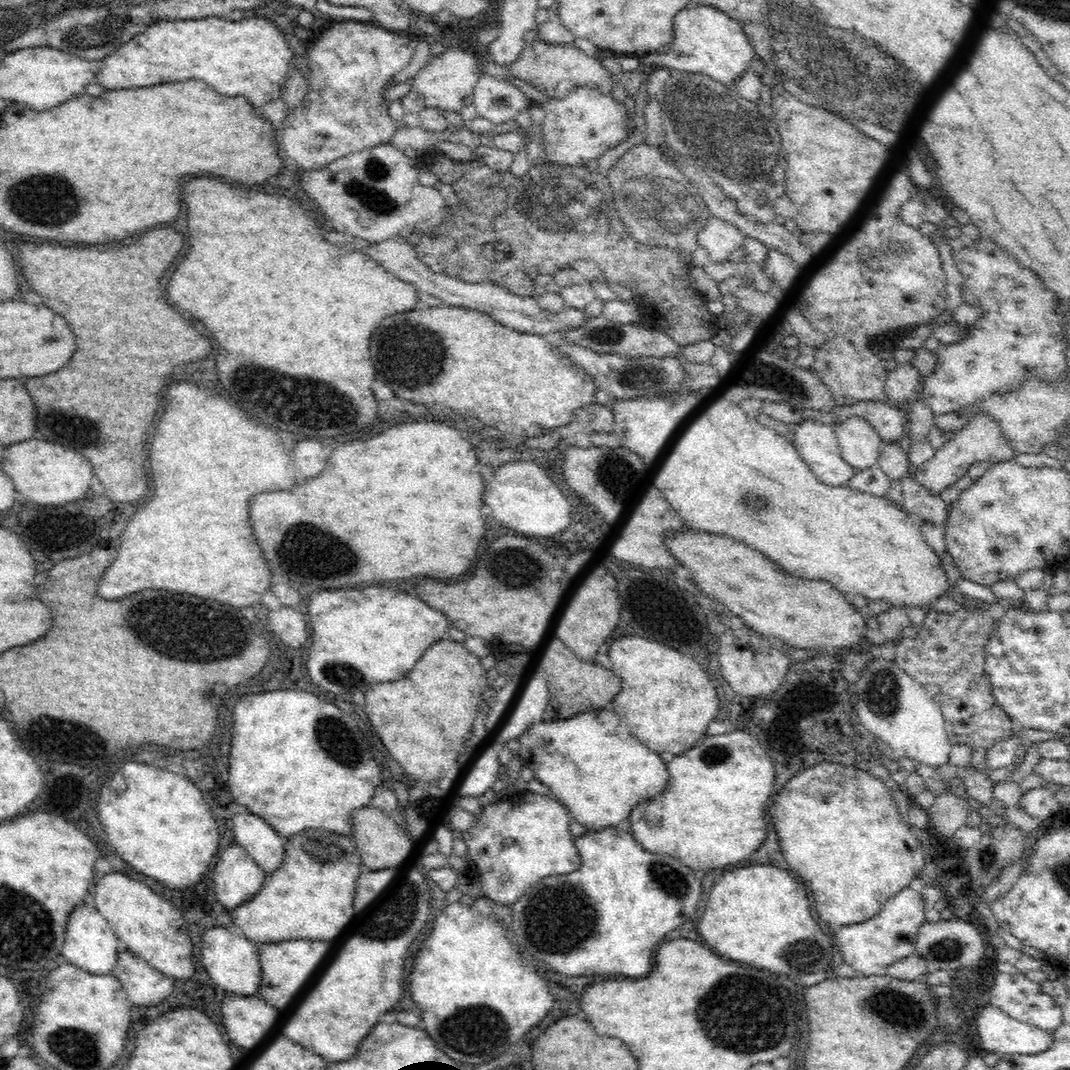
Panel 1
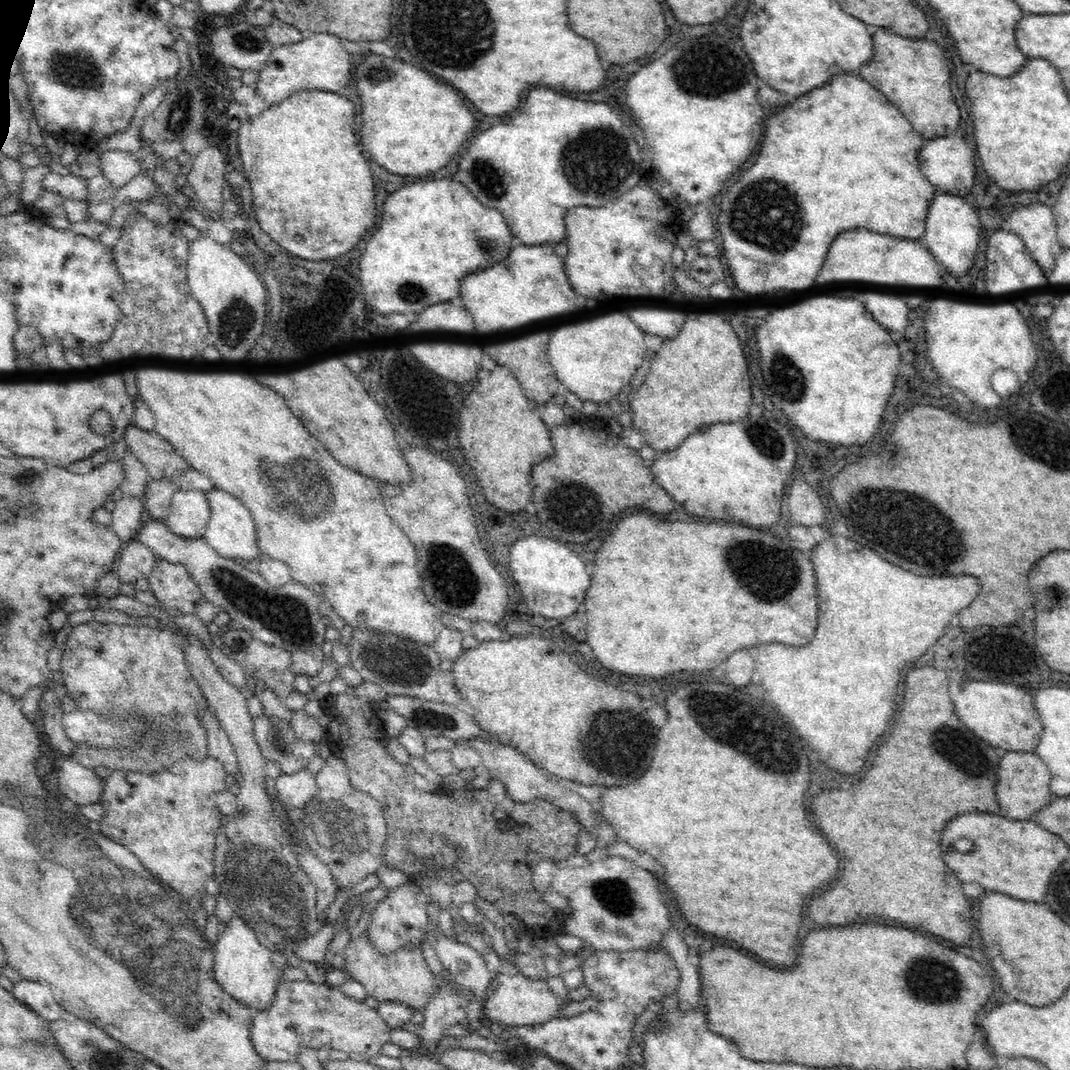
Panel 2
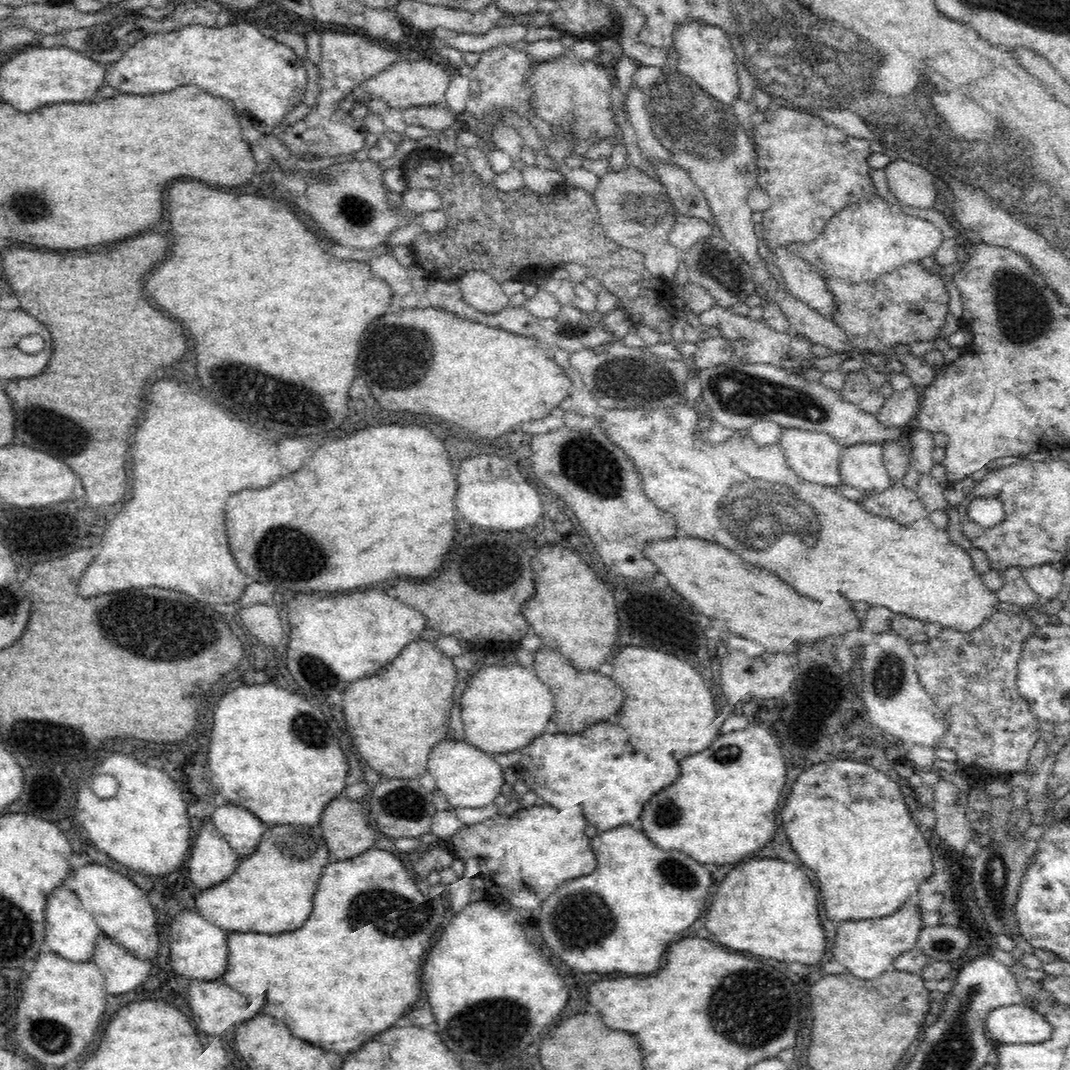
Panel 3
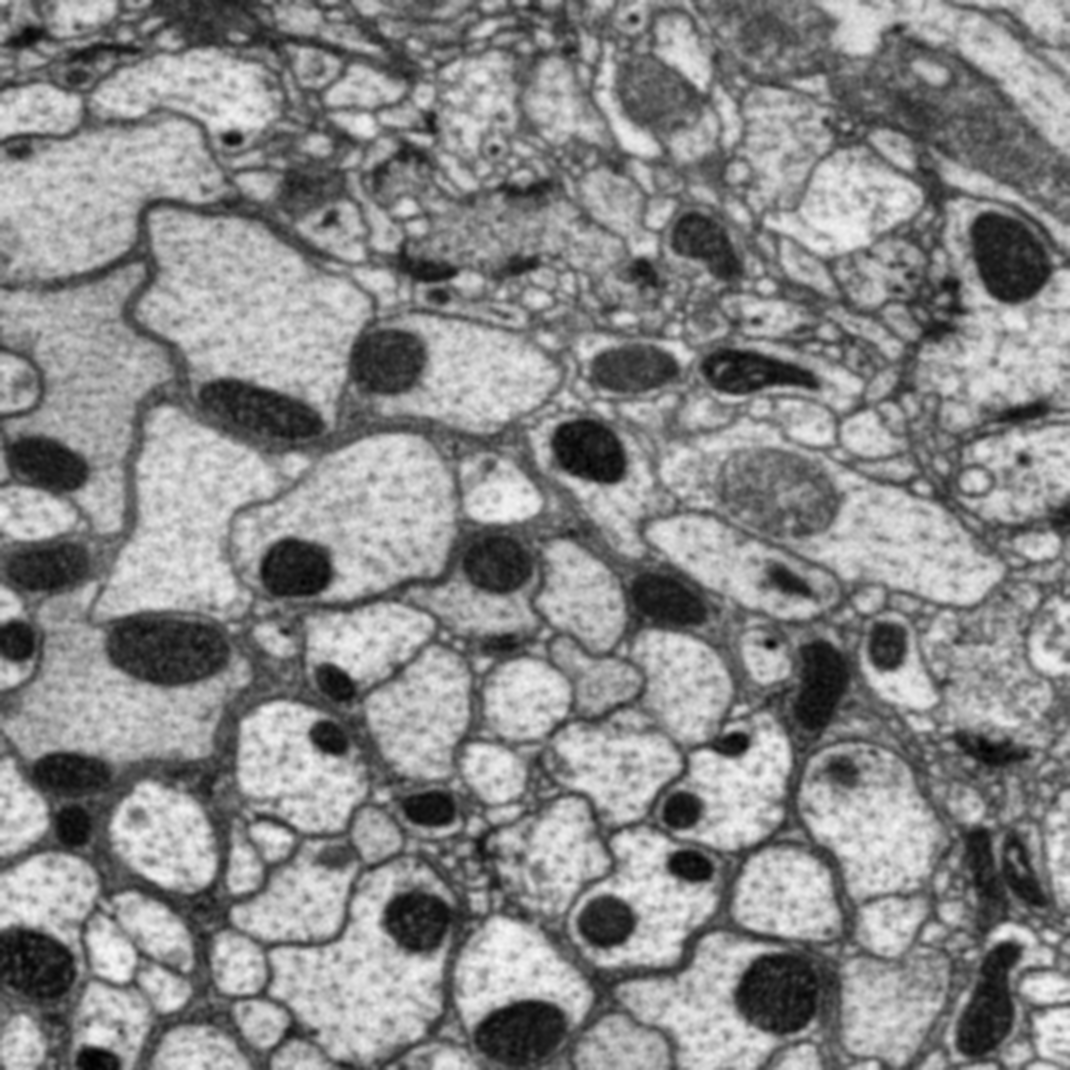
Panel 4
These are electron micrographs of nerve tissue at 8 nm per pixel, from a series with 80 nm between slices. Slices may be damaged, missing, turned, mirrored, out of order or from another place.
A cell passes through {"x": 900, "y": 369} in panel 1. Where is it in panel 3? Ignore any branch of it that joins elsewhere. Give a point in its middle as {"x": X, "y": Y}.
{"x": 897, "y": 411}

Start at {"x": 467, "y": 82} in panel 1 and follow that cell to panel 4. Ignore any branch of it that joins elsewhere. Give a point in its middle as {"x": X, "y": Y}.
{"x": 360, "y": 86}

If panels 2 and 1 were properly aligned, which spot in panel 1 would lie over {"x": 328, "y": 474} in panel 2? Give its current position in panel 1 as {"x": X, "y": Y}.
{"x": 731, "y": 517}

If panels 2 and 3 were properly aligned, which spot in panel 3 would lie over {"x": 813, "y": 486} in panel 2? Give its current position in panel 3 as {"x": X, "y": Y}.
{"x": 265, "y": 643}

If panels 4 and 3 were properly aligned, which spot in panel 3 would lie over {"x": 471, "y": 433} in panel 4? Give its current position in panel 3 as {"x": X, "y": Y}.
{"x": 472, "y": 434}

